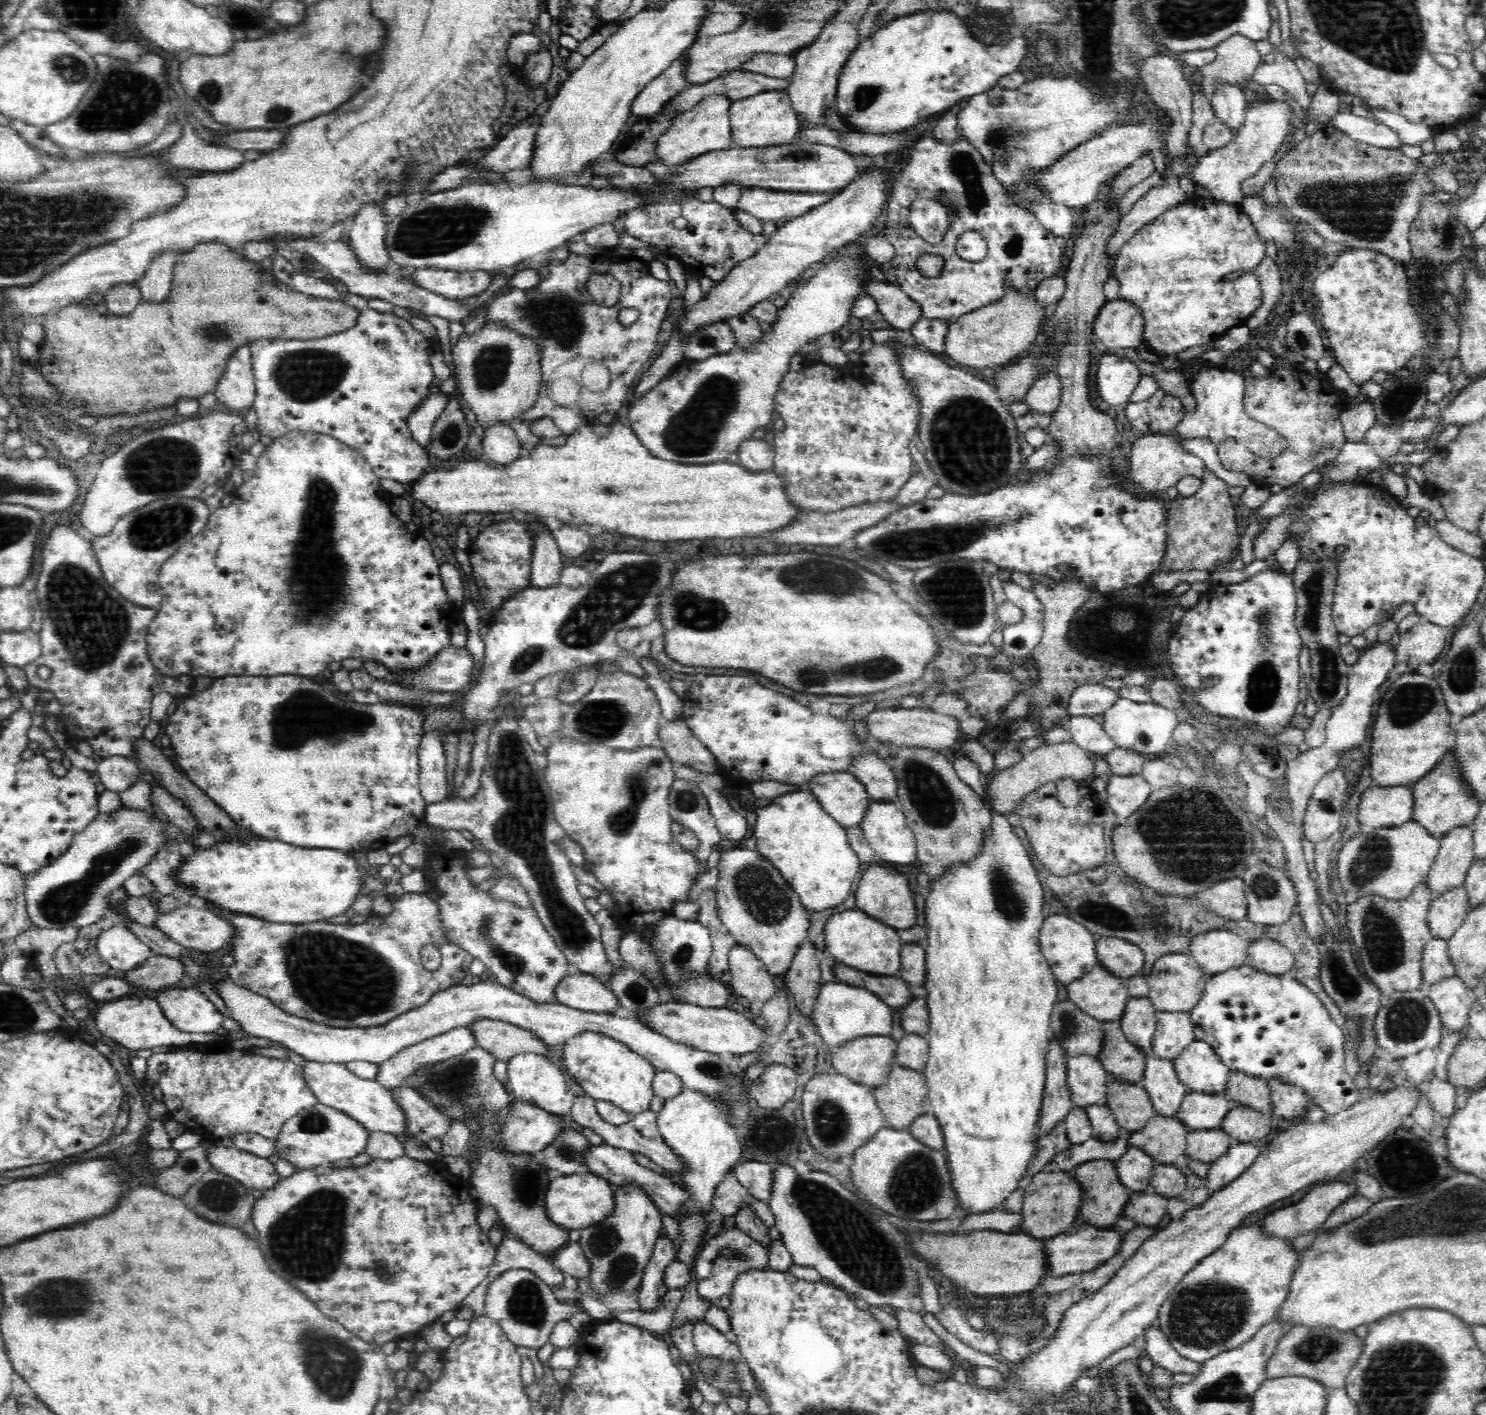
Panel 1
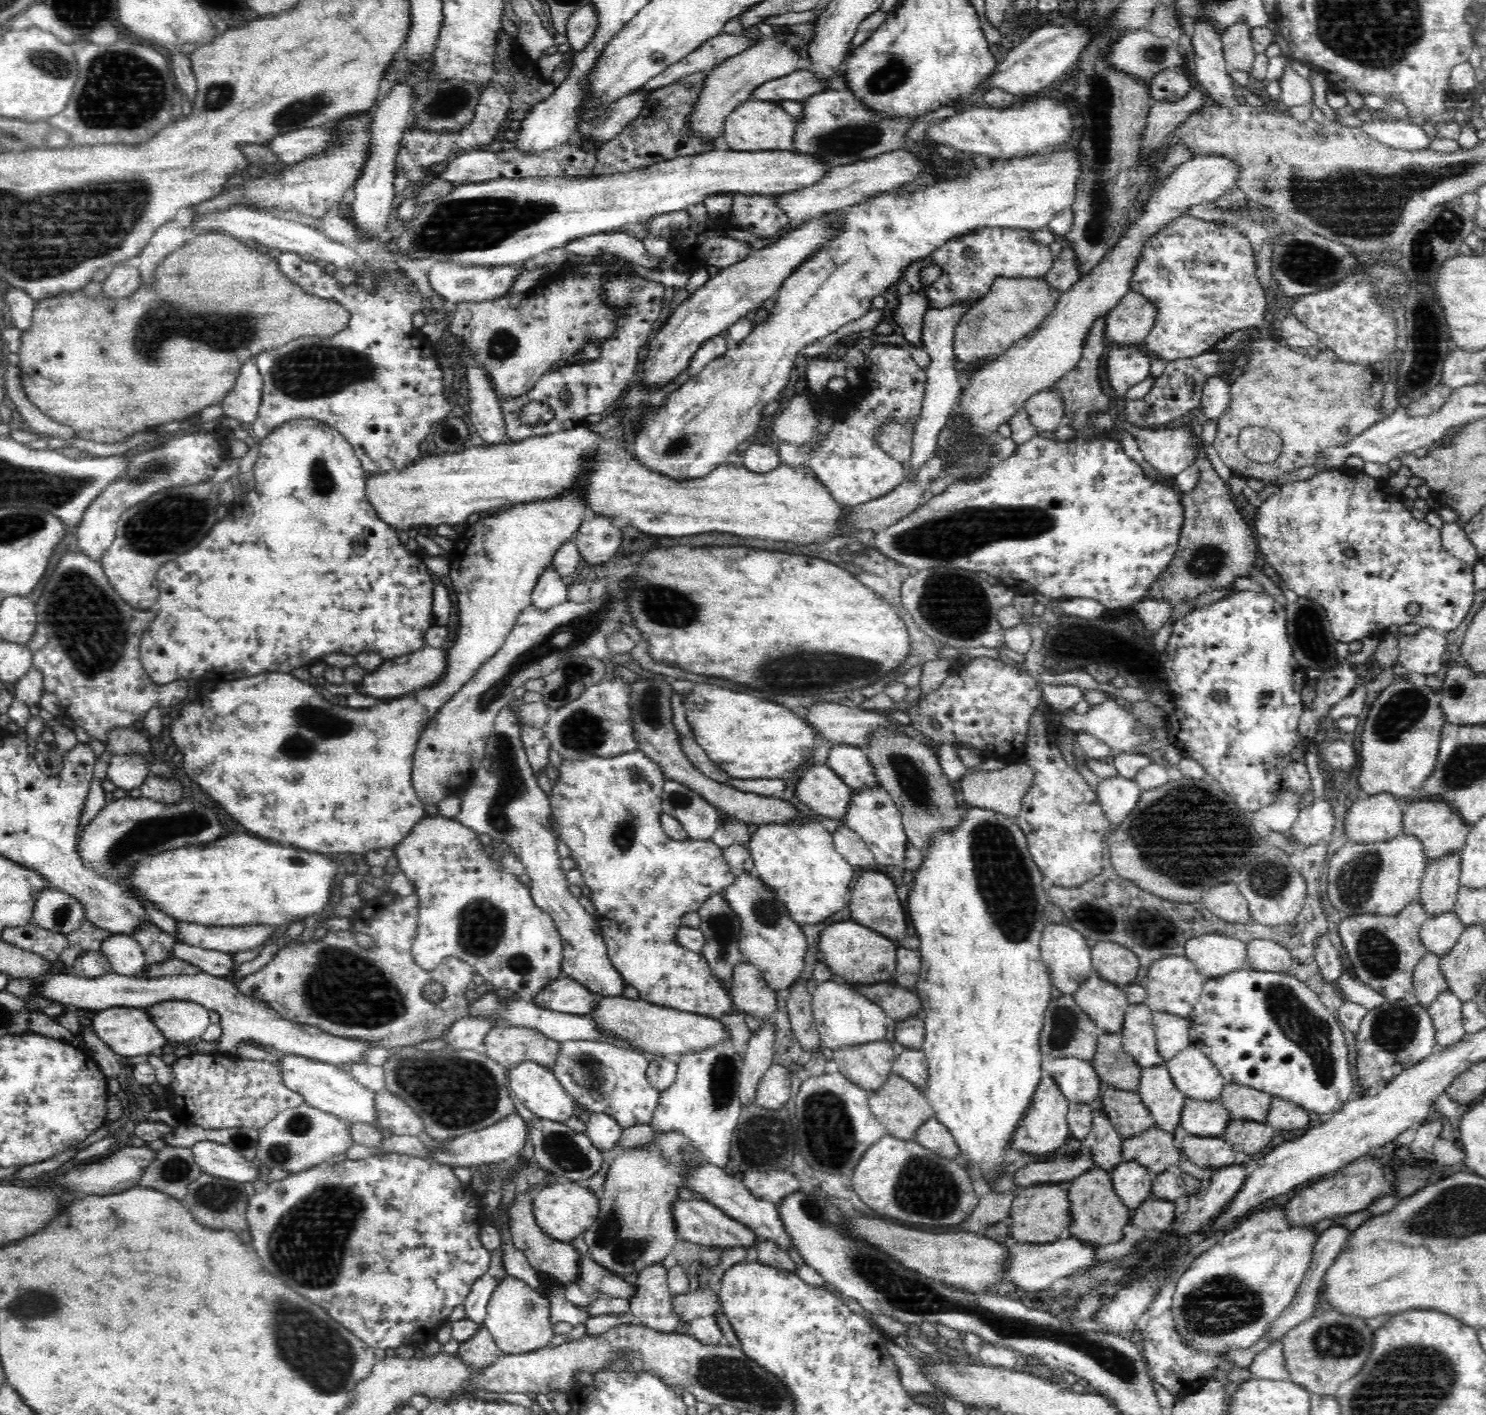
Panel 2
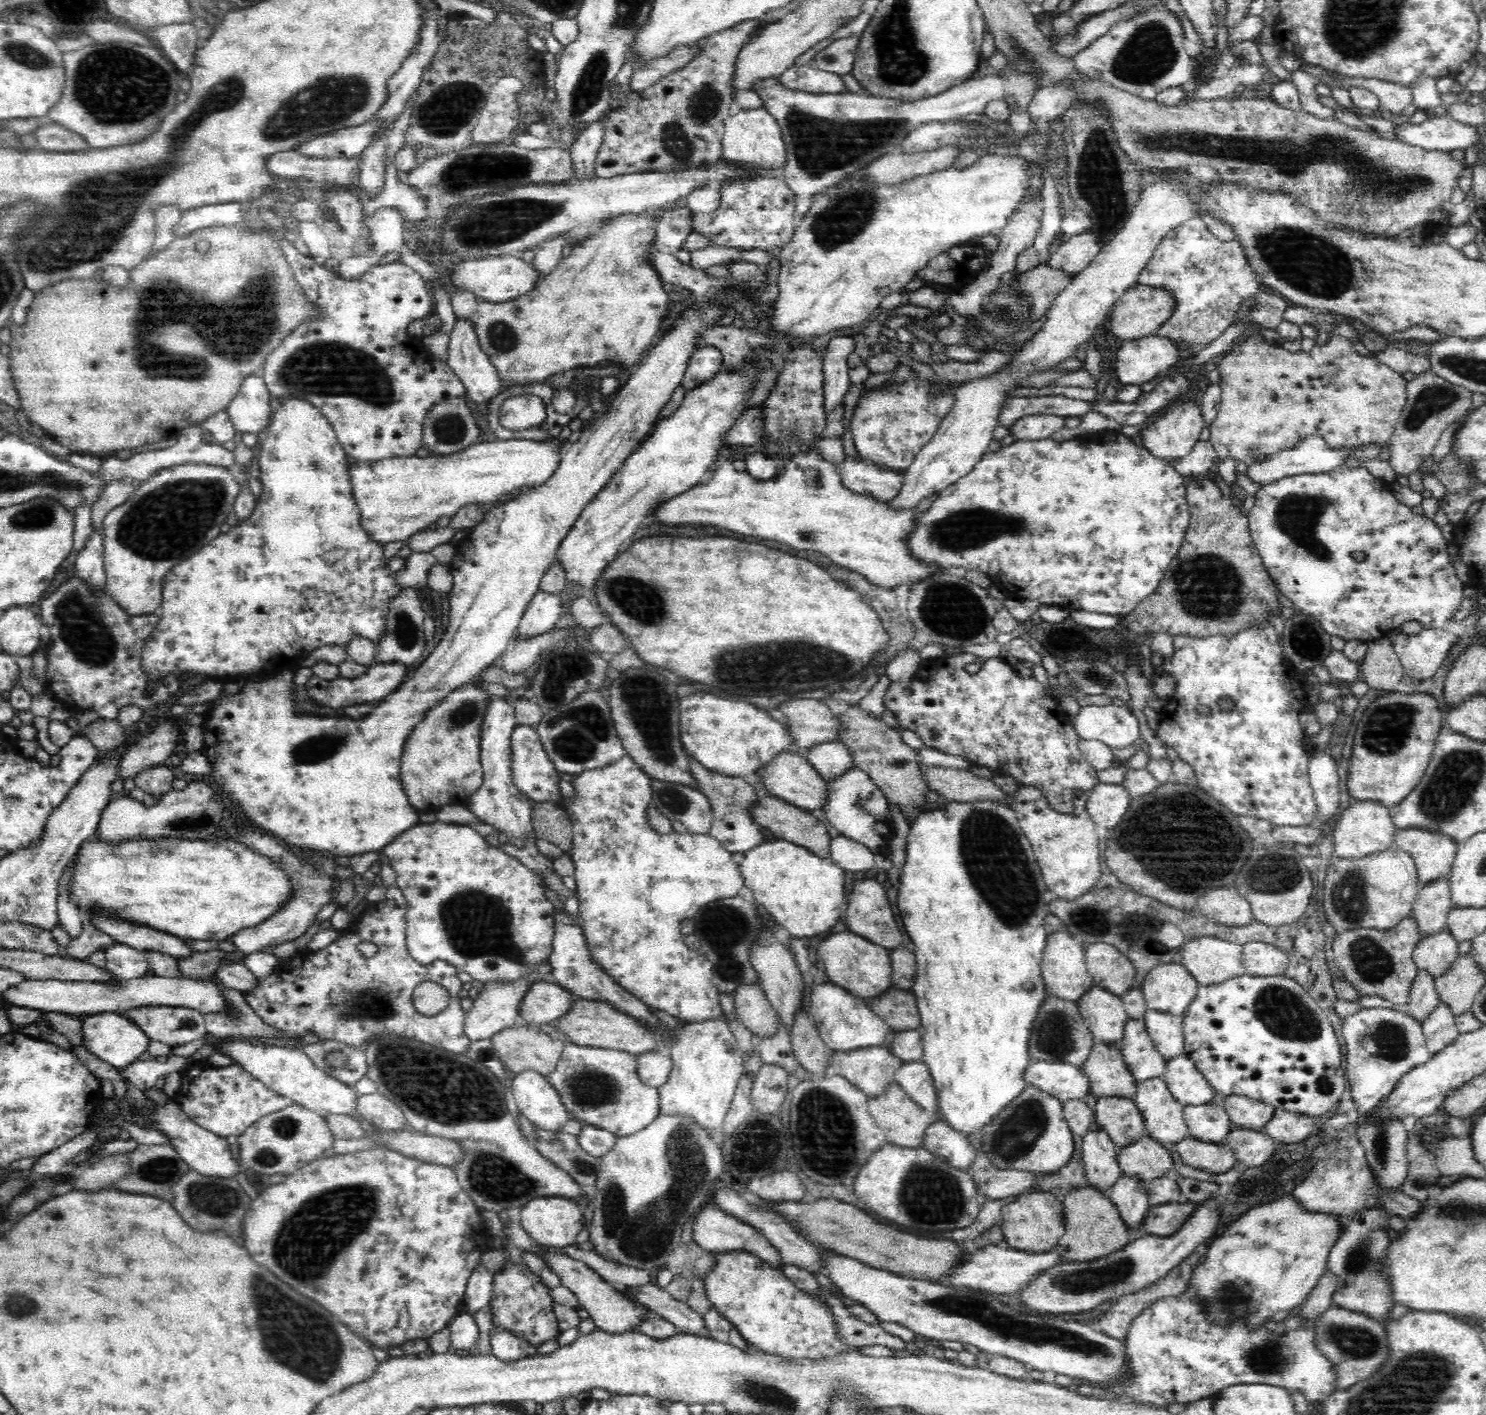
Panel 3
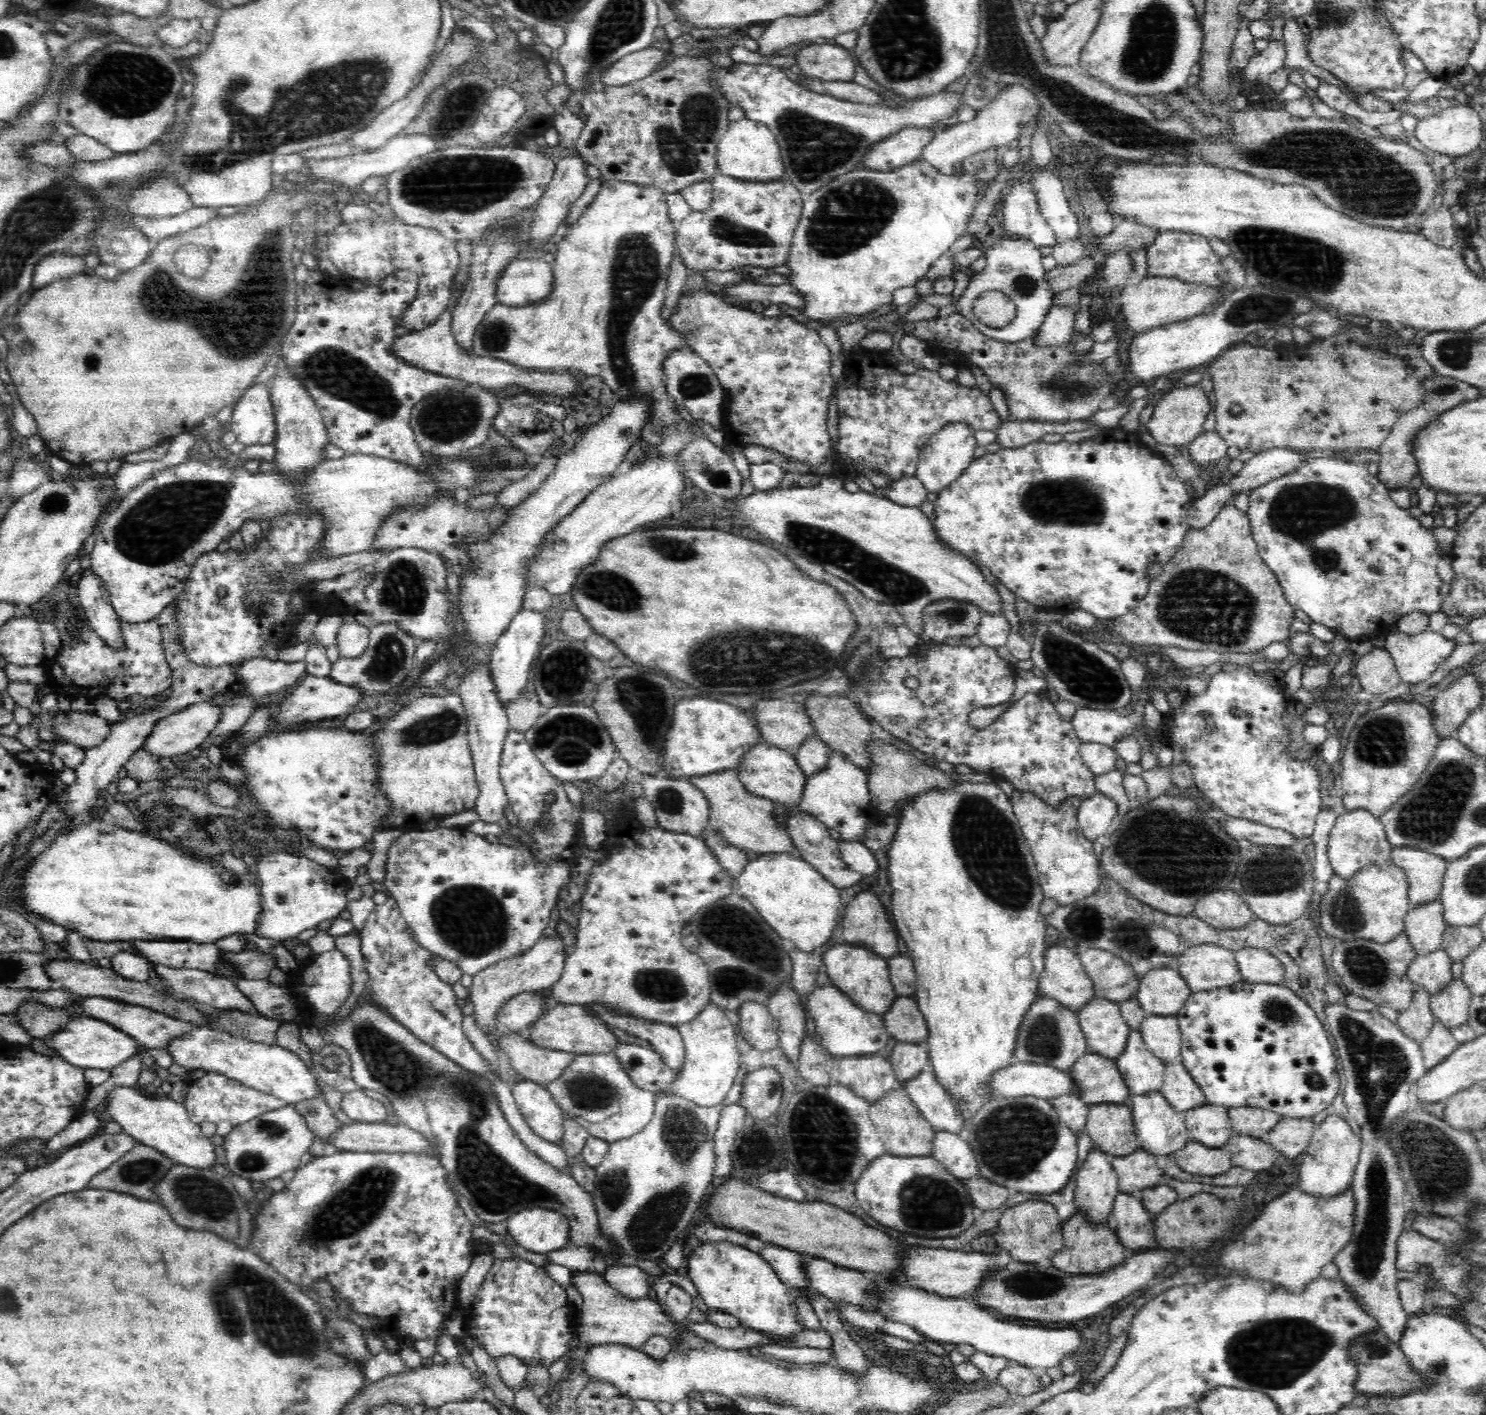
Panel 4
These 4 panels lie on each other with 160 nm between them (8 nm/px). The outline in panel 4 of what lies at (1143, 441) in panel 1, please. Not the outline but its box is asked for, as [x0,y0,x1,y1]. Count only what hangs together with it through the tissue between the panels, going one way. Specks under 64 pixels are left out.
[1146,385,1212,446]

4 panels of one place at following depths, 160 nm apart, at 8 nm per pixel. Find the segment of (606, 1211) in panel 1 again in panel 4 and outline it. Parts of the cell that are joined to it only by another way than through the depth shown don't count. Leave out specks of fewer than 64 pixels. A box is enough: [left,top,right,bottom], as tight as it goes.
[506,1208,566,1254]

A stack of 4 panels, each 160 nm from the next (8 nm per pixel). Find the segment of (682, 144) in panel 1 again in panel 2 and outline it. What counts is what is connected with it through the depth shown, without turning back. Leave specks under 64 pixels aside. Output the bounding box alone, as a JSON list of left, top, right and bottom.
[691,28,816,140]

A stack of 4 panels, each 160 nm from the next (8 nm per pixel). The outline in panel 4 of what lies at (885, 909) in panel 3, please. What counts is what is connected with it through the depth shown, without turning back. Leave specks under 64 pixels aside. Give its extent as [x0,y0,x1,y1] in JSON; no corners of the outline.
[841,892,900,959]

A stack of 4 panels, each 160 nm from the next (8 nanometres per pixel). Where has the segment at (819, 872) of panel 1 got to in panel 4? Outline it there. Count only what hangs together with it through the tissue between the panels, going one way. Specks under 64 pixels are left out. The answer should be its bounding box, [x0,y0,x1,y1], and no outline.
[734,854,840,952]

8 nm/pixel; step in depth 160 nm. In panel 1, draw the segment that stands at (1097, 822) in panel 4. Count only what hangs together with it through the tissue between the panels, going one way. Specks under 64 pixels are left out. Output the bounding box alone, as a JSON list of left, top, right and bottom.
[1107,775,1153,824]

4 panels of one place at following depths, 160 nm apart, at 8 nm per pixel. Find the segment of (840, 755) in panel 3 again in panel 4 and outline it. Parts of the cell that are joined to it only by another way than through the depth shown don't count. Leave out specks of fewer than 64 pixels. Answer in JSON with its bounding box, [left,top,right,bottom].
[793,737,833,776]

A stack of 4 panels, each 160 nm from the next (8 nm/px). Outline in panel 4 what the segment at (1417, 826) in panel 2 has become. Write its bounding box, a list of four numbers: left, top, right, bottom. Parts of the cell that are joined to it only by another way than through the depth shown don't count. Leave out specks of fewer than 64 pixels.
[1391,847,1448,907]

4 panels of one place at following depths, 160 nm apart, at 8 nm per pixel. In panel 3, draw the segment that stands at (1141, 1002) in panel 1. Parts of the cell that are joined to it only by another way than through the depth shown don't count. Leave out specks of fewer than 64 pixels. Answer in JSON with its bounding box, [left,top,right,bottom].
[1114,1018,1167,1083]

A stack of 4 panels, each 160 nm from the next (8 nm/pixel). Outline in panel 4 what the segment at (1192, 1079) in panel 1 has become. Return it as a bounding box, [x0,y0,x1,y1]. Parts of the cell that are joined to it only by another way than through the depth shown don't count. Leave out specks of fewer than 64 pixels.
[1160,1062,1207,1114]

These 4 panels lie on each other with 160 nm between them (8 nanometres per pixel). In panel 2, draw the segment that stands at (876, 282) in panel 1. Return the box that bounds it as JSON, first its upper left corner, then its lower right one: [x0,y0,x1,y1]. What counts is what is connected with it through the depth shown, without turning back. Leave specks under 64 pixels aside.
[891,292,929,347]

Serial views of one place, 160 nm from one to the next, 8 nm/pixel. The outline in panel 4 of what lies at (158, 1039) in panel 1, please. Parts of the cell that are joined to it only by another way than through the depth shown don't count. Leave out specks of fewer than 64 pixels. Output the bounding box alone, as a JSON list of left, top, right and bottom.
[50,1016,140,1071]

